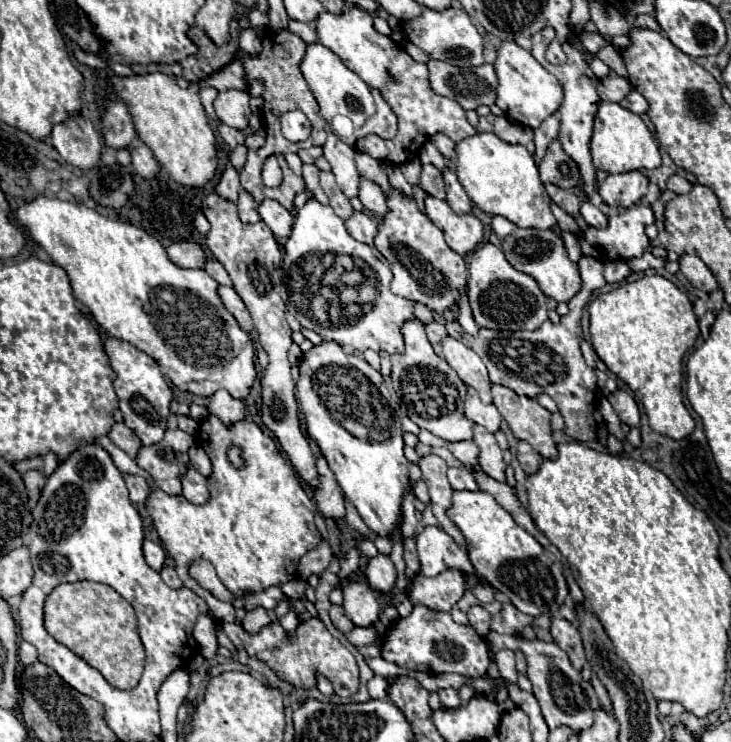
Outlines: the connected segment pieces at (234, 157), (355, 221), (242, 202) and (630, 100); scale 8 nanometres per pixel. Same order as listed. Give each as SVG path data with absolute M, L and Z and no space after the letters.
M236 146L232 152L230 152L230 164L240 172L240 168L244 166L244 162L246 162L246 152L248 152L248 148L246 146Z
M354 212L346 220L346 230L350 232L352 238L356 238L358 242L364 242L364 244L372 244L376 234L378 234L378 226L364 212Z
M240 190L240 198L238 198L238 214L240 214L240 220L242 222L260 222L260 214L258 214L258 202L246 192L246 190Z
M632 90L620 104L622 104L624 108L632 110L634 114L644 114L644 112L648 112L648 102L646 102L646 98L640 96L636 90Z

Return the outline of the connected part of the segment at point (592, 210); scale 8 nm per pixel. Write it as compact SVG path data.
M582 202L580 212L582 212L584 220L588 222L588 226L592 226L592 228L606 228L608 218L606 218L606 216L596 208L596 206L592 206L590 202Z

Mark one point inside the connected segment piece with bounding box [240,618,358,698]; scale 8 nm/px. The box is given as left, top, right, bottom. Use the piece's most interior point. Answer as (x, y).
(311, 650)

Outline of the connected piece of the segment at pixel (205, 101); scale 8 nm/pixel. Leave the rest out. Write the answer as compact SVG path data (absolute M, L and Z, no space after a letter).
M202 86L200 88L200 98L202 98L202 106L204 106L204 110L206 110L206 114L216 122L218 118L216 118L216 112L214 112L214 108L212 108L212 102L214 102L214 98L218 96L218 92L214 90L214 88L210 88L210 86Z

